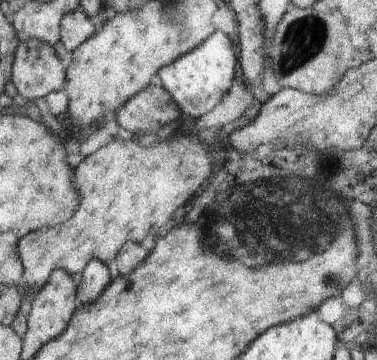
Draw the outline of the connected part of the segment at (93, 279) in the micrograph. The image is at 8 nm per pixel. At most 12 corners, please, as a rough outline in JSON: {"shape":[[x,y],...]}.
{"shape":[[91,261],[78,278],[78,303],[96,301],[114,281],[108,265]]}

